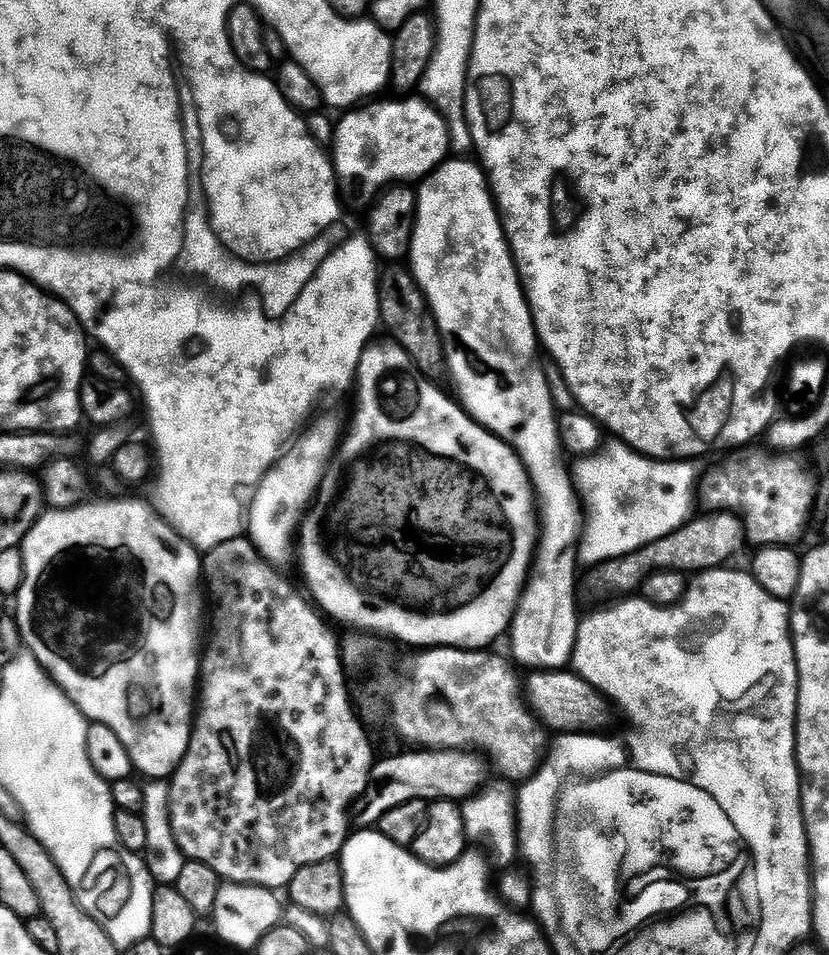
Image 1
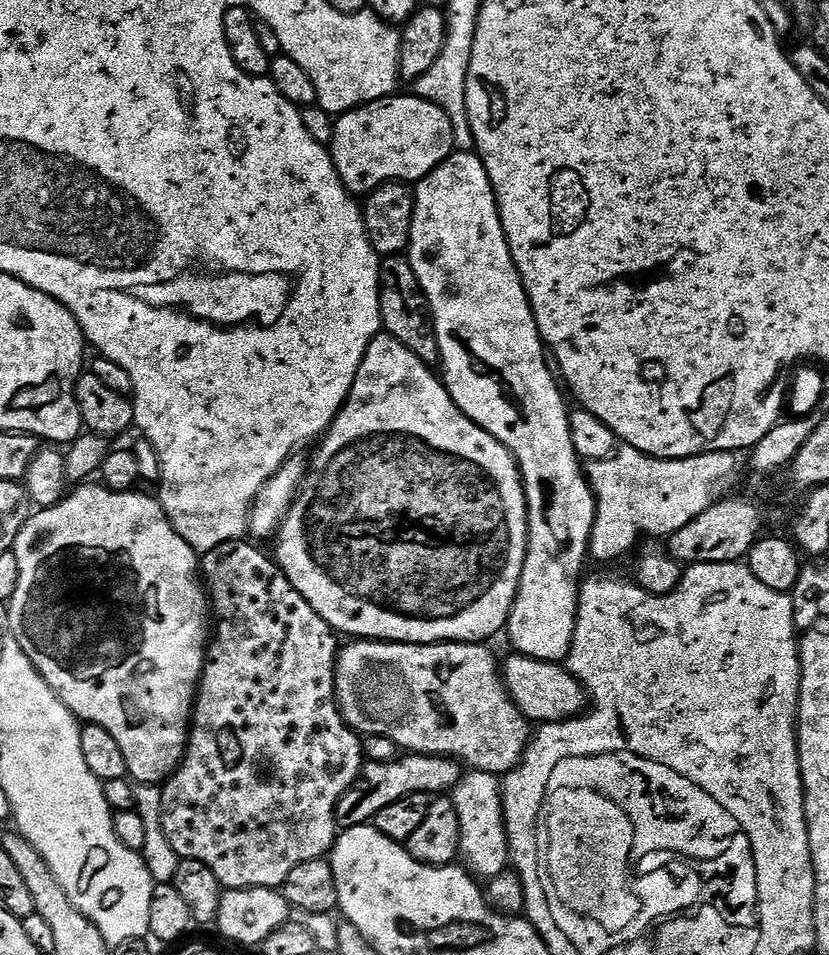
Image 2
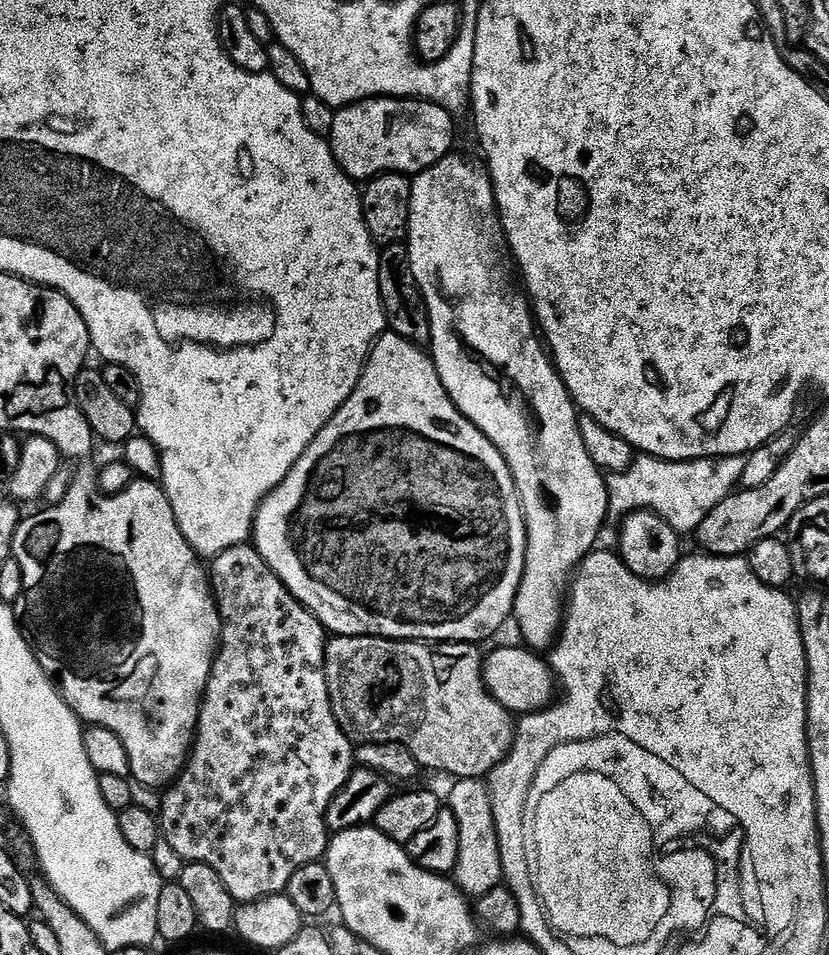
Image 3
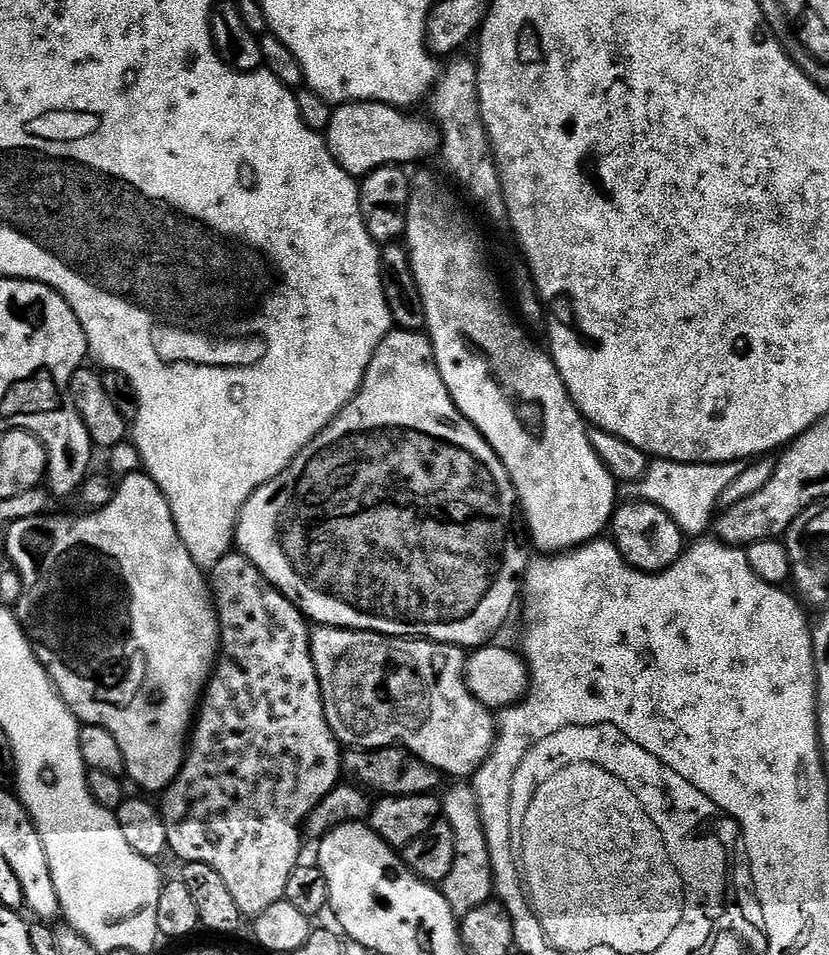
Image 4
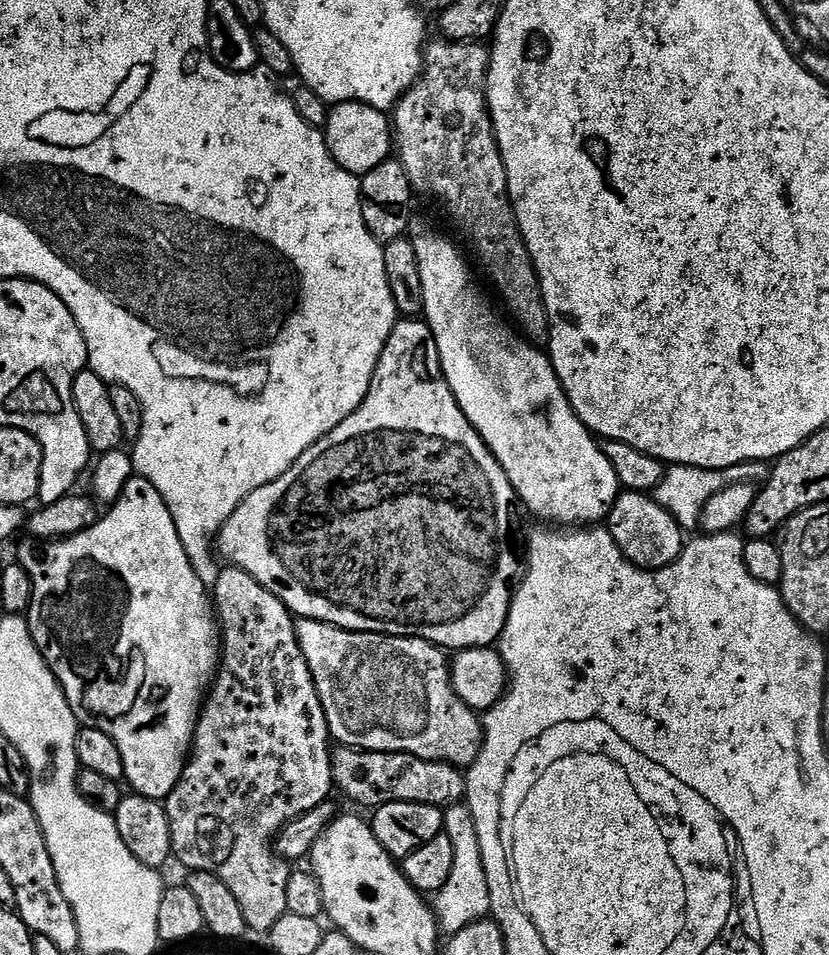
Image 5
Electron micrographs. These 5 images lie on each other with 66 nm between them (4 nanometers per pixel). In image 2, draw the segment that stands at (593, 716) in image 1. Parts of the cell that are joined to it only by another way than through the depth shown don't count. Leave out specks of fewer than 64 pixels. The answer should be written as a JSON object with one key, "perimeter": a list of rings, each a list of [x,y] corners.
{"perimeter":[[[512,654],[508,661],[503,661],[502,675],[504,684],[508,692],[512,695],[512,701],[518,706],[518,710],[530,722],[541,724],[560,724],[564,720],[574,720],[585,711],[584,700],[586,704],[586,693],[584,685],[568,671],[567,667],[561,666],[556,662],[547,662],[545,660],[532,660],[528,656]]]}

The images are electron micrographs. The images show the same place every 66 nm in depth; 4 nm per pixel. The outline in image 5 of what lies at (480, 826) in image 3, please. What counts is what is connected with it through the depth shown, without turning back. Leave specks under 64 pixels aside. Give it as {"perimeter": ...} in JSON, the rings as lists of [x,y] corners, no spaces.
{"perimeter":[[[467,803],[449,804],[444,808],[443,835],[448,836],[450,842],[454,842],[454,870],[450,870],[446,886],[442,886],[442,890],[435,893],[434,911],[439,931],[451,934],[476,920],[485,919],[492,911],[492,899],[482,862],[482,846],[478,842],[478,830],[474,826],[472,811],[469,810]]]}

